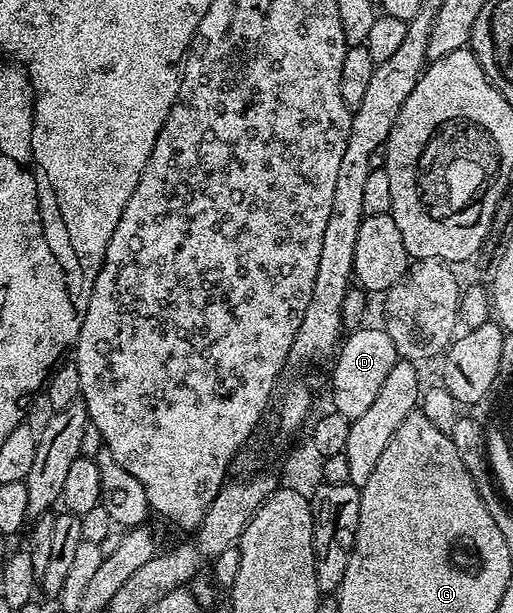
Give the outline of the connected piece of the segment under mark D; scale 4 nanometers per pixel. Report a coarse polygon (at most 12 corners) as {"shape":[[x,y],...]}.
{"shape":[[383,327],[353,328],[332,369],[331,408],[358,419],[398,360]]}

